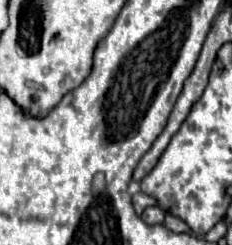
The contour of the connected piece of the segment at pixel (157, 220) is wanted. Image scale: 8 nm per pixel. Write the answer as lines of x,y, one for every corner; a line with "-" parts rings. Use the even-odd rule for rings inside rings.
153,206
153,208
147,208
141,218
143,218
145,224
163,224
165,212
163,212
159,206

